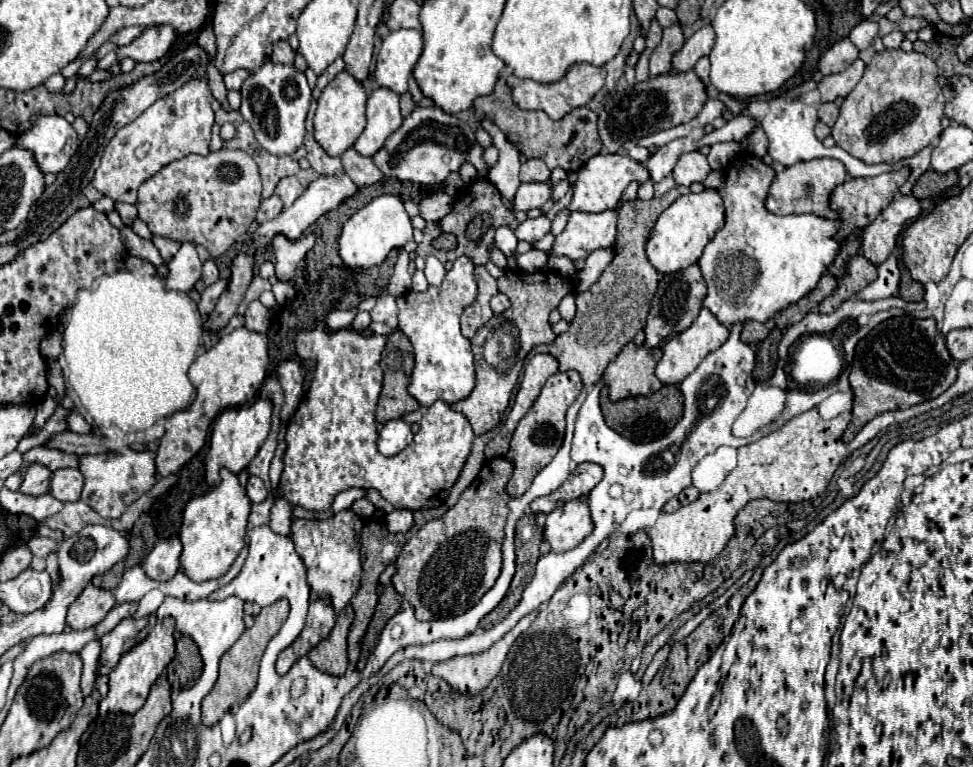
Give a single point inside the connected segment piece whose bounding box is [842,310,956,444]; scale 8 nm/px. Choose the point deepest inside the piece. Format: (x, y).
(892, 368)

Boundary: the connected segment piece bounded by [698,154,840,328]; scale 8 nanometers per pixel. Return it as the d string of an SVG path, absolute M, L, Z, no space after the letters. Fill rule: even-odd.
M742 154L738 160L734 160L728 166L726 188L720 190L720 196L726 208L726 222L724 222L724 228L718 230L714 238L708 242L708 246L704 248L698 260L702 276L708 284L704 306L726 328L730 328L736 322L746 322L746 320L766 322L780 310L798 302L802 296L806 296L808 292L816 288L820 276L826 272L826 268L832 264L838 252L838 242L832 238L836 236L840 228L838 220L816 218L814 214L776 216L764 208L764 200L766 200L772 180L774 180L774 168L766 166L760 158L752 154Z

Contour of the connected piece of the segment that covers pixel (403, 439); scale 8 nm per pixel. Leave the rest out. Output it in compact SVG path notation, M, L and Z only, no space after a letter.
M402 418L386 422L378 434L378 450L384 456L396 456L410 442L412 442L412 430L410 424L406 424Z

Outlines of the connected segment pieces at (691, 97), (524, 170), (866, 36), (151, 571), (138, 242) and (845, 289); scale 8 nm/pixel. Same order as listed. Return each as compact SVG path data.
M692 70L678 76L654 76L646 82L636 82L632 88L628 86L624 90L616 90L598 112L598 134L602 148L610 154L616 154L628 140L636 140L688 122L700 112L700 106L704 106L704 102L704 82L700 82L700 78L696 78Z
M538 158L526 160L520 168L520 180L522 182L546 182L548 178L550 178L550 170Z
M862 20L858 26L852 28L848 38L854 42L854 46L858 50L868 48L878 38L878 22L876 20Z
M178 538L160 540L152 548L152 552L148 554L148 558L142 562L144 574L148 578L160 580L160 582L170 580L180 570L180 562L178 562L180 552L182 552L182 546L180 546Z
M124 226L120 232L122 232L124 246L126 246L126 250L128 250L130 256L136 256L136 258L148 260L148 262L152 262L156 268L164 264L164 260L162 260L158 248L156 248L150 240L144 240L144 238L136 236L128 226Z
M854 256L848 262L846 274L838 282L838 288L828 298L824 298L824 302L820 302L820 312L822 314L830 314L844 300L848 300L850 296L858 294L864 286L868 286L872 280L876 280L876 276L878 276L876 274L876 266L872 262L868 262L864 256Z

